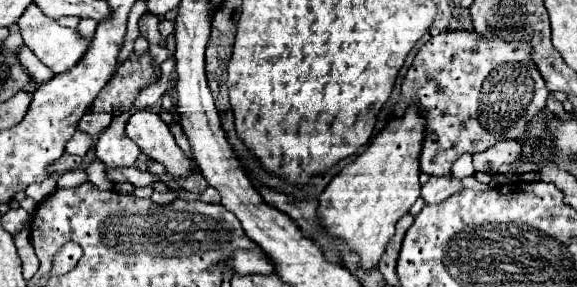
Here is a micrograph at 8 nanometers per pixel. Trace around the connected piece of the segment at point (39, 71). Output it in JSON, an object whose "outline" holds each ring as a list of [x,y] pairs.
{"outline":[[[23,46],[23,48],[19,50],[19,60],[25,64],[25,68],[27,68],[27,72],[31,74],[33,82],[39,84],[39,86],[47,84],[47,82],[55,76],[55,72],[53,72],[51,68],[43,66],[43,64],[35,58],[35,54],[31,54],[31,50],[29,50],[27,46]]]}

